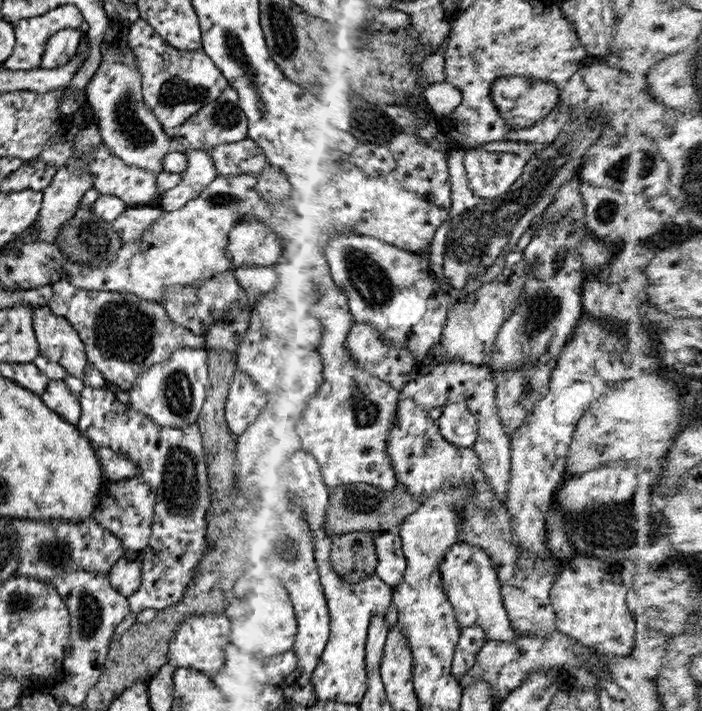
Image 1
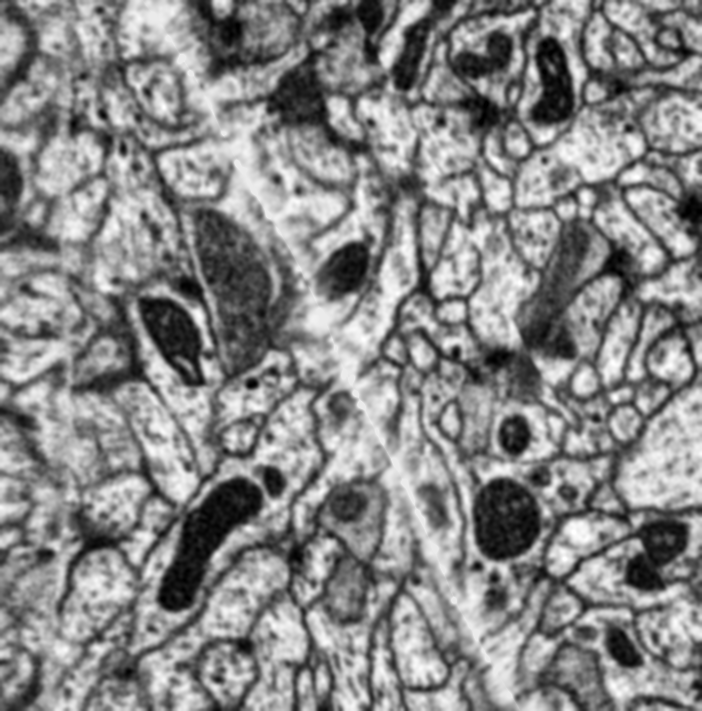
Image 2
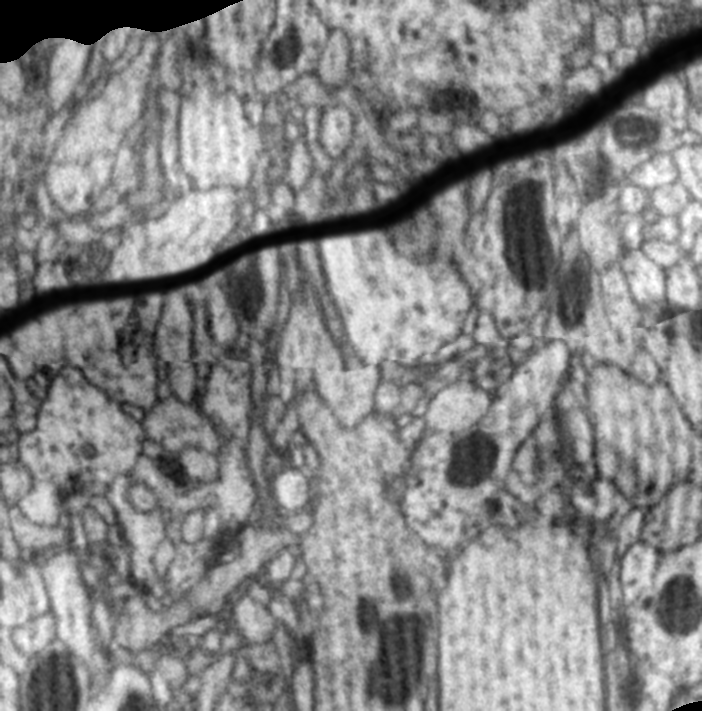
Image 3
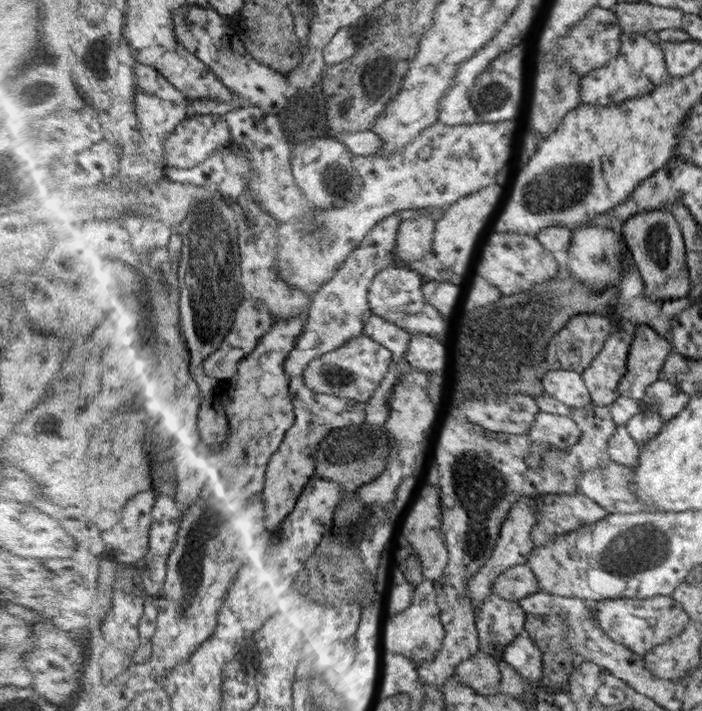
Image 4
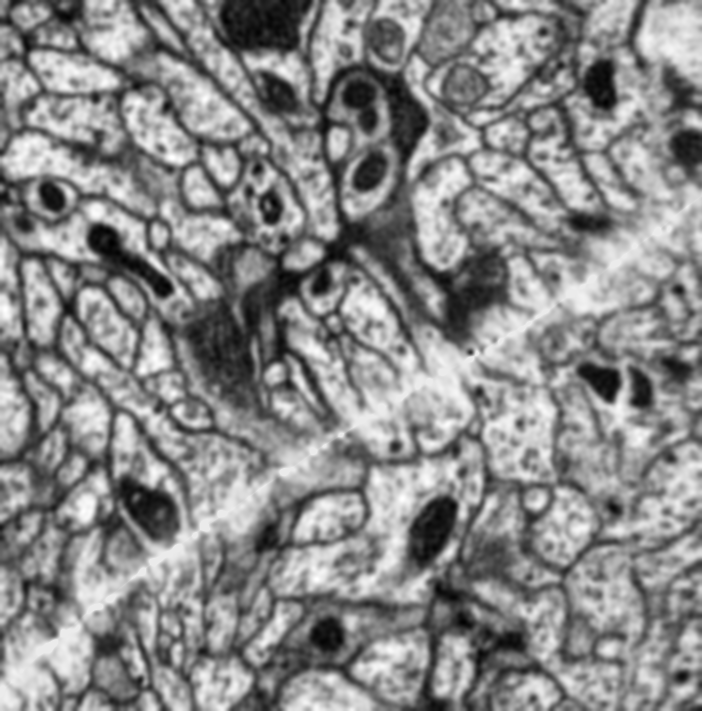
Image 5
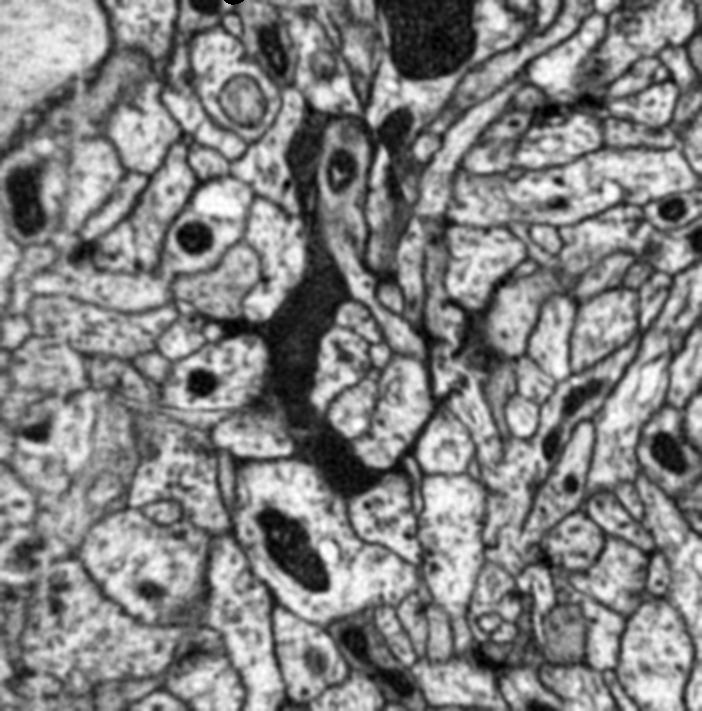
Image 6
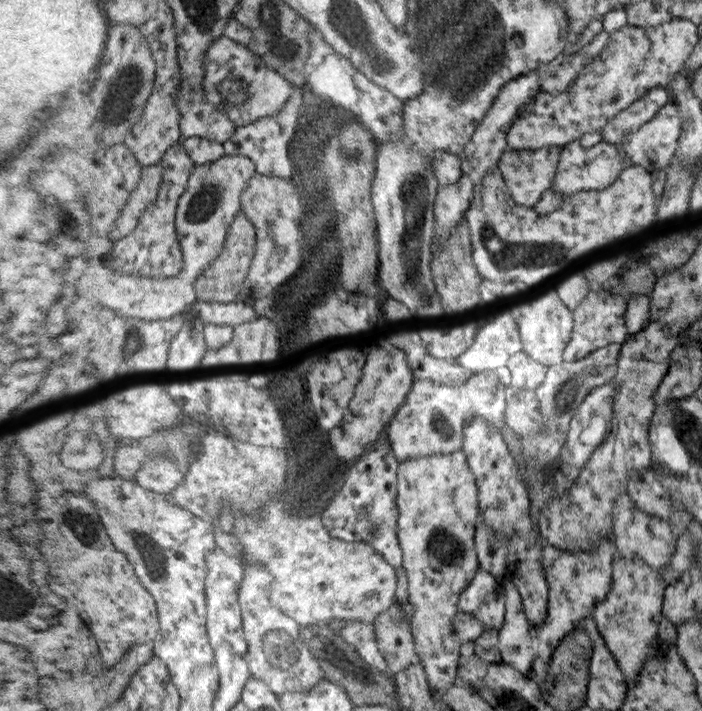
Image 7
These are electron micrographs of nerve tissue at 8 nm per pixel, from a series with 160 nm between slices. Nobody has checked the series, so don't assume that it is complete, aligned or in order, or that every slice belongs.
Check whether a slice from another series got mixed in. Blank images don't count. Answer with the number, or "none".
3

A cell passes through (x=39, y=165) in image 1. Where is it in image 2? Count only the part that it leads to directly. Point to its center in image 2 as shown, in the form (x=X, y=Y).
(x=640, y=173)

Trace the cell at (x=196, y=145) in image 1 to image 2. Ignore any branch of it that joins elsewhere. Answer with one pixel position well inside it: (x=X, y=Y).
(x=445, y=86)

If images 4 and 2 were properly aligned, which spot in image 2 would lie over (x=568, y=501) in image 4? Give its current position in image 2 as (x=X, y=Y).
(x=593, y=524)

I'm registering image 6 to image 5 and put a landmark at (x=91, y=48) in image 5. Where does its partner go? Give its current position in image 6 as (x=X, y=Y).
(x=621, y=82)

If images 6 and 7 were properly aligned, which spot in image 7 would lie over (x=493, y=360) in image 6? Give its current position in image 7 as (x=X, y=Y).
(x=497, y=356)

